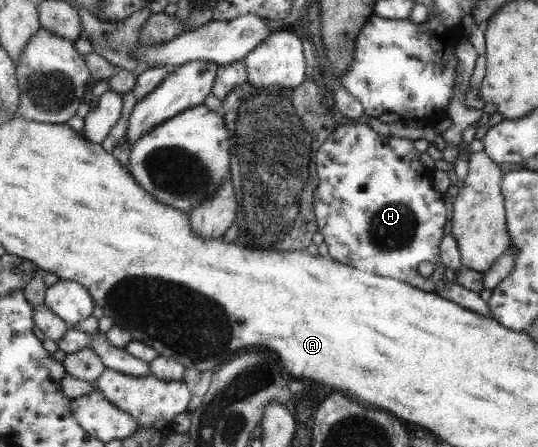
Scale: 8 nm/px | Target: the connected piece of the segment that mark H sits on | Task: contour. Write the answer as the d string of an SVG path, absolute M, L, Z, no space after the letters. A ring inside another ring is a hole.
M364 118L349 121L348 124L341 124L332 134L328 135L326 142L324 142L324 148L320 148L320 152L316 152L316 164L320 164L320 184L316 188L316 206L314 206L314 213L316 215L316 224L319 224L319 232L322 234L324 244L328 250L328 257L331 260L340 262L356 268L358 270L371 272L378 276L385 276L386 278L392 278L396 280L404 281L406 284L413 285L418 289L423 289L424 292L433 292L433 288L436 283L442 280L442 261L438 260L438 244L440 244L440 238L442 238L442 226L446 224L446 208L444 208L444 202L440 198L441 194L438 191L434 192L432 186L430 186L430 171L424 170L422 163L418 162L418 154L414 152L412 148L412 142L406 138L392 138L390 136L380 136L379 133L372 129L368 125ZM420 262L430 262L433 266L432 273L426 278L422 278L418 274L418 264Z

